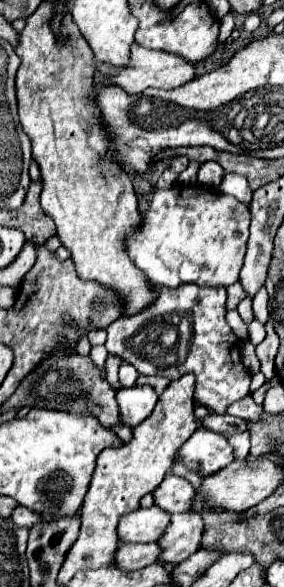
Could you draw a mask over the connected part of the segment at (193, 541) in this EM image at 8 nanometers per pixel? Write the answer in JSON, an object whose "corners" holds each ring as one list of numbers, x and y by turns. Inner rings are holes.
{"corners":[[196,511,172,515,172,523,166,533,160,537,158,545,162,547,160,561,178,565,200,549,202,543,202,517]]}

